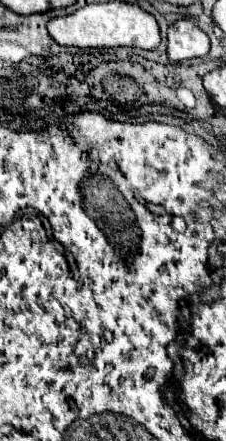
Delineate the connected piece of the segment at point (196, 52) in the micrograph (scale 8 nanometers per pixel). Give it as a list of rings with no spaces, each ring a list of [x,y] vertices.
[[[180,19],[168,27],[170,61],[204,57],[208,51],[210,51],[210,37],[190,19]]]

